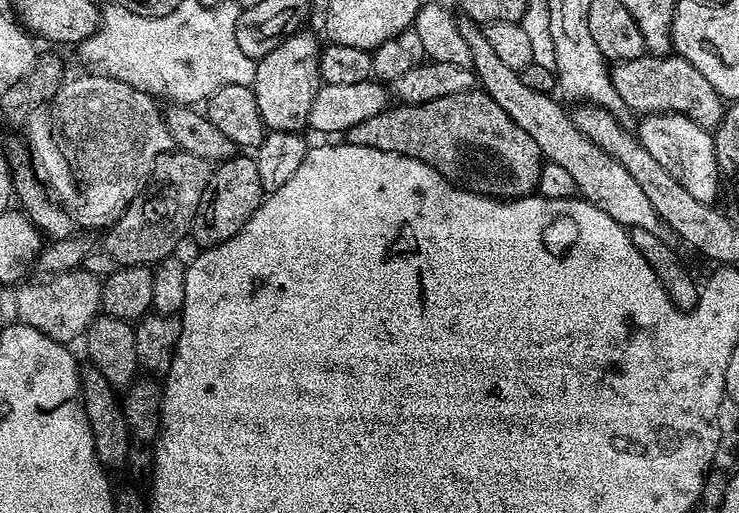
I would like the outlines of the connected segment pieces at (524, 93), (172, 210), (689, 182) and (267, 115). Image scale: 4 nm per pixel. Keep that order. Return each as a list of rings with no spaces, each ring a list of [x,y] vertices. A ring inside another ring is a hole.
[[[464,18],[459,21],[459,26],[460,33],[466,38],[466,46],[470,46],[476,79],[482,85],[483,91],[487,92],[490,98],[494,98],[494,102],[498,102],[498,106],[502,106],[502,110],[506,110],[506,114],[510,114],[510,118],[514,118],[514,122],[522,126],[526,134],[530,134],[530,138],[534,138],[541,157],[547,163],[564,167],[570,178],[574,178],[576,189],[583,199],[596,204],[598,210],[608,215],[608,219],[625,226],[642,227],[661,238],[667,237],[670,232],[668,225],[655,212],[645,191],[626,172],[626,167],[584,137],[572,121],[571,115],[567,111],[564,113],[564,108],[558,101],[552,100],[556,98],[547,92],[530,90],[530,86],[520,80],[520,72],[506,66],[506,62],[502,62],[502,58],[494,54],[481,25],[475,20]]]
[[[173,150],[159,156],[154,172],[160,175],[160,180],[149,179],[148,189],[141,196],[133,195],[127,210],[111,221],[109,232],[97,244],[95,241],[94,250],[82,261],[83,267],[103,278],[118,268],[134,264],[155,266],[161,260],[169,259],[180,239],[189,235],[198,202],[202,202],[202,190],[206,190],[212,170],[209,161],[189,152]]]
[[[653,112],[645,115],[638,129],[638,139],[651,157],[672,175],[699,202],[715,205],[720,192],[721,164],[716,161],[716,142],[709,129],[698,126],[690,118],[677,112]]]
[[[308,30],[294,32],[276,45],[270,54],[256,61],[256,73],[251,90],[258,102],[265,129],[273,132],[299,132],[308,128],[310,106],[321,86],[320,50],[321,41],[316,41]]]

